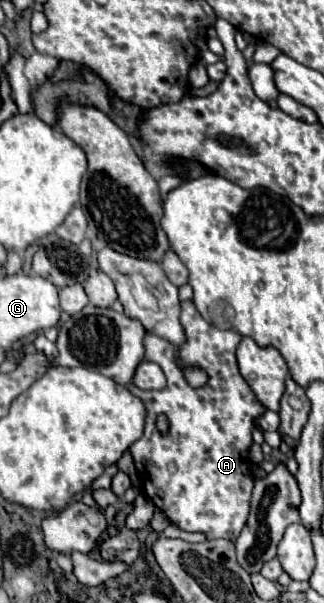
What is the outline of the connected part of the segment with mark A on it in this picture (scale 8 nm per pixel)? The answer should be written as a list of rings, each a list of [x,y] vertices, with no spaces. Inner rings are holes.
[[[191,300],[181,302],[181,324],[187,332],[187,342],[179,350],[161,336],[145,334],[145,360],[161,366],[167,376],[167,386],[163,390],[131,388],[143,400],[147,418],[143,436],[129,450],[145,496],[163,510],[171,524],[185,532],[201,532],[207,540],[223,538],[235,542],[251,506],[251,432],[265,408],[255,400],[237,370],[235,348],[241,336],[233,330],[217,330],[205,322]],[[175,356],[183,364],[201,366],[209,374],[207,386],[191,388]],[[161,412],[169,418],[167,434],[155,428],[155,418]]]

